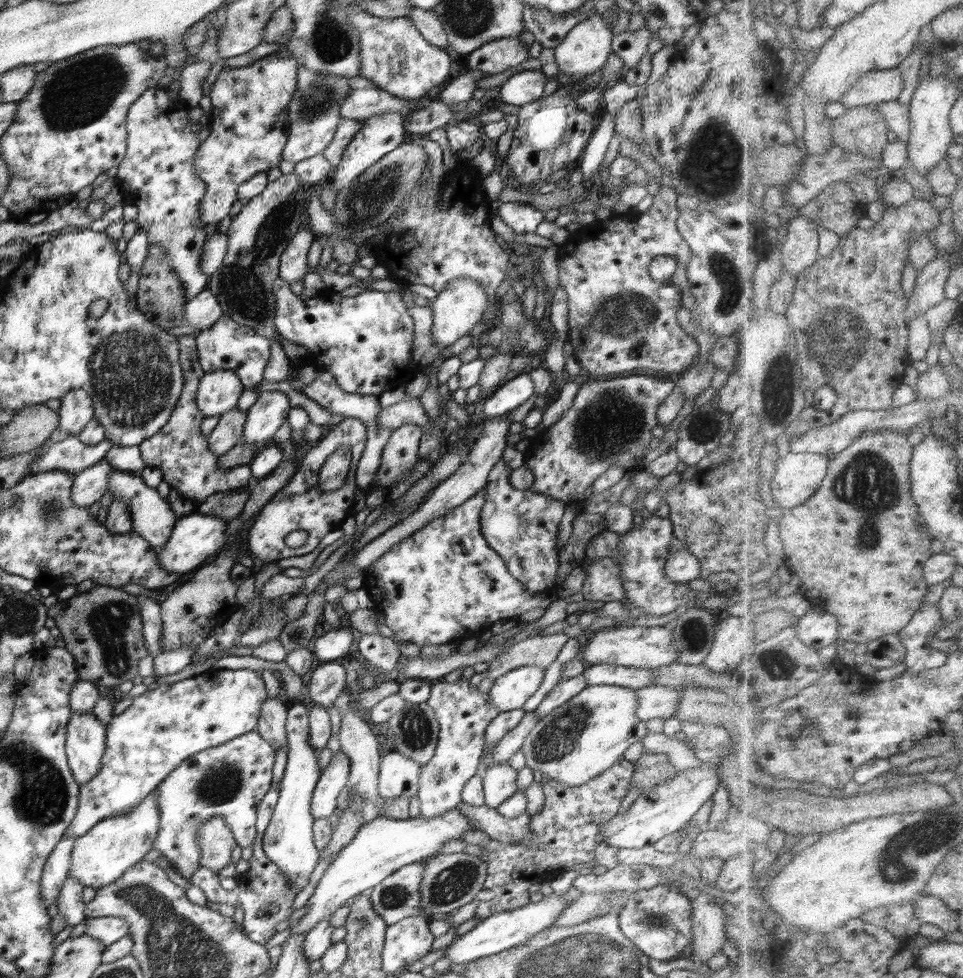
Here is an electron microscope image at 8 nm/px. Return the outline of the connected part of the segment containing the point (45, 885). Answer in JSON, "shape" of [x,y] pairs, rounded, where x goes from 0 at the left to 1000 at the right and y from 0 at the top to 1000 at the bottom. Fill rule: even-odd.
{"shape":[[[65,855],[47,881],[42,898],[42,914],[49,928],[59,921],[64,906],[71,898],[77,862],[77,857]]]}

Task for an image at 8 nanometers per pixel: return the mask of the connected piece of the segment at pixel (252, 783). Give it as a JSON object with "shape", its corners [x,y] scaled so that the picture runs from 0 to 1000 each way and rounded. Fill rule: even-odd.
{"shape":[[[264,746],[231,763],[197,773],[162,806],[166,848],[159,867],[172,875],[184,894],[193,900],[194,910],[190,913],[197,922],[209,926],[215,923],[212,913],[197,903],[201,891],[209,885],[205,862],[208,847],[216,838],[228,834],[239,847],[246,864],[260,866],[267,853],[268,824],[283,802],[285,781],[286,767]]]}

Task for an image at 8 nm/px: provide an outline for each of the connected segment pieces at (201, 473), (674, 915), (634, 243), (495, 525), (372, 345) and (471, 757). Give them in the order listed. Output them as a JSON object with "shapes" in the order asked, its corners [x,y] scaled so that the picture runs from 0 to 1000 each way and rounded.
{"shapes":[[[[193,342],[193,344],[187,344],[185,349],[187,358],[186,367],[191,385],[190,398],[187,408],[183,413],[183,417],[179,419],[179,423],[174,431],[172,431],[172,435],[160,444],[160,446],[153,448],[147,454],[144,454],[148,471],[154,478],[160,478],[167,481],[170,493],[173,493],[178,500],[184,501],[189,507],[192,507],[194,510],[199,510],[206,515],[209,515],[209,513],[220,504],[224,505],[225,503],[242,502],[245,500],[255,500],[260,502],[263,490],[261,489],[262,484],[259,475],[229,480],[224,474],[221,462],[216,459],[216,445],[208,441],[208,435],[213,427],[208,423],[208,419],[206,419],[206,415],[204,415],[205,395],[207,394],[208,385],[213,381],[212,377],[209,375],[206,362],[204,362],[204,346],[202,344]]],[[[684,905],[650,917],[643,935],[644,951],[674,980],[700,982],[720,961],[718,919],[699,908]]],[[[685,190],[680,197],[677,210],[669,218],[664,219],[640,219],[628,225],[619,225],[612,231],[605,230],[600,235],[591,239],[587,248],[579,252],[578,268],[582,277],[582,293],[588,299],[590,304],[590,347],[594,356],[595,363],[603,373],[605,380],[609,380],[614,387],[631,387],[645,385],[650,383],[661,382],[665,383],[665,378],[681,378],[681,380],[705,380],[706,382],[717,376],[717,372],[721,370],[721,366],[725,365],[726,352],[722,346],[710,339],[708,333],[704,330],[703,319],[708,313],[707,304],[708,297],[698,290],[698,288],[683,289],[677,286],[675,279],[673,279],[673,272],[677,270],[677,266],[682,262],[697,262],[704,269],[713,271],[718,263],[718,254],[715,249],[707,242],[706,236],[703,234],[702,228],[704,220],[707,218],[702,212],[702,203],[704,198],[699,192],[695,190]]],[[[522,470],[509,482],[504,497],[504,512],[498,522],[501,548],[525,576],[529,584],[551,606],[577,605],[582,579],[582,561],[578,557],[579,536],[586,526],[587,514],[553,501],[538,501],[529,494],[533,480],[525,478]]],[[[289,284],[283,289],[283,301],[287,338],[293,346],[309,355],[315,355],[319,360],[339,360],[339,368],[334,370],[333,378],[341,379],[357,401],[394,406],[401,399],[422,395],[430,389],[435,379],[435,374],[428,368],[430,327],[420,310],[417,300],[381,296],[370,303],[354,303],[350,300],[345,301],[343,305],[327,302],[320,307],[314,307],[312,302],[301,297],[299,288]]],[[[477,694],[471,698],[462,695],[449,698],[442,719],[452,728],[456,751],[451,774],[437,784],[433,814],[436,817],[437,835],[455,836],[480,821],[479,813],[484,800],[497,789],[498,775],[506,762],[505,743],[519,727],[510,719],[508,708],[499,709],[486,694]]]]}

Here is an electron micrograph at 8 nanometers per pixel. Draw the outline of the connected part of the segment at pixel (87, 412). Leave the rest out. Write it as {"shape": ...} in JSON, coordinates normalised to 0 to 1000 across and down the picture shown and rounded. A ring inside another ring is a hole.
{"shape":[[[87,398],[74,399],[63,406],[64,414],[59,421],[60,436],[80,446],[98,428],[99,415],[96,407]]]}

